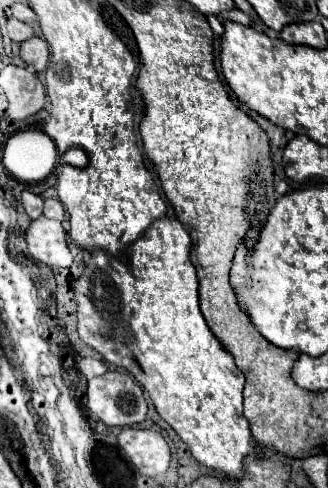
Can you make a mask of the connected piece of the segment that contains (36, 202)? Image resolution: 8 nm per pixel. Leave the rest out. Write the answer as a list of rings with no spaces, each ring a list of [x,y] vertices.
[[[23,192],[21,202],[23,202],[23,208],[25,208],[25,212],[29,214],[31,220],[35,220],[43,214],[43,198],[41,196],[37,196],[33,192]]]

